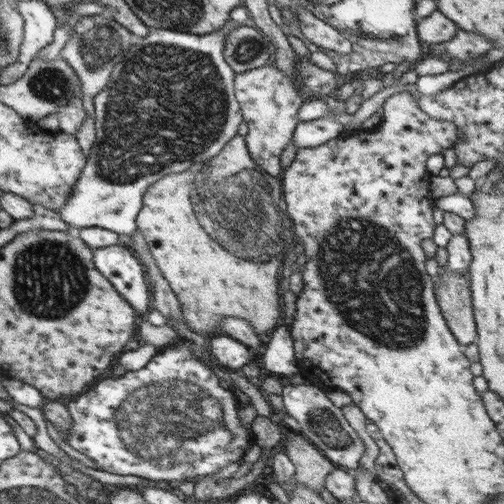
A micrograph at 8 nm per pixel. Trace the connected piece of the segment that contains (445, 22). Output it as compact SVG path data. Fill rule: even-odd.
M436 10L427 18L417 19L416 29L422 45L427 48L431 44L443 43L453 38L459 26Z

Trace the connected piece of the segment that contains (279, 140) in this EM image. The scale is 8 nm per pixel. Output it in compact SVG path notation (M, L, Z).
M267 62L261 68L236 74L234 88L235 97L243 112L243 120L249 127L245 141L250 156L260 168L279 178L282 174L280 155L290 144L293 132L299 125L298 109L303 103L294 87L293 79L278 70L275 63Z

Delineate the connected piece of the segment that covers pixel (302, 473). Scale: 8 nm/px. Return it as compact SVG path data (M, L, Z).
M287 429L284 442L286 446L284 453L295 466L294 482L319 494L325 487L330 471L338 466L326 459L321 451L308 440L304 440L302 435L298 435L292 430Z

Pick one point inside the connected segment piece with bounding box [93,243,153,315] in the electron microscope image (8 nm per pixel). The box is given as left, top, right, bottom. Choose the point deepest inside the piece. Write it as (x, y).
(117, 263)

